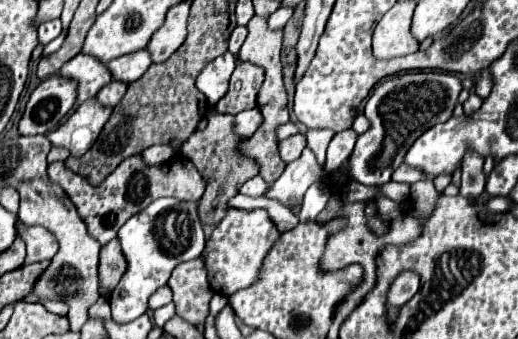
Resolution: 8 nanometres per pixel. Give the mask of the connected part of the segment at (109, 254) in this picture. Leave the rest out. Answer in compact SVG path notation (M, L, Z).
M114 237L100 251L100 285L114 289L124 271L126 271L126 261L120 251L120 241L118 237Z

